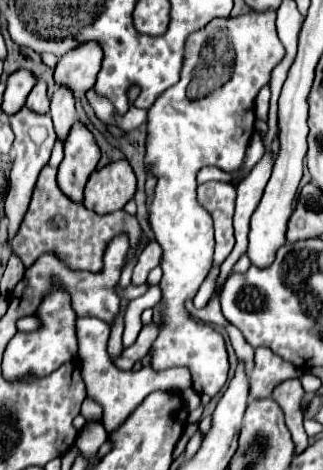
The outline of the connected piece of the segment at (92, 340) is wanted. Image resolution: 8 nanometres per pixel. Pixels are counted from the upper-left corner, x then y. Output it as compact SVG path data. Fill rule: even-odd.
M82 317L76 321L78 329L78 345L80 345L80 365L82 365L82 379L86 383L86 395L102 405L102 421L106 425L106 431L114 429L118 421L124 421L130 415L130 409L146 397L146 393L152 393L154 389L190 389L192 387L192 375L188 367L174 367L166 369L166 373L154 373L150 367L144 367L140 371L122 371L118 369L106 351L108 337L110 337L110 323L98 319L98 317Z

